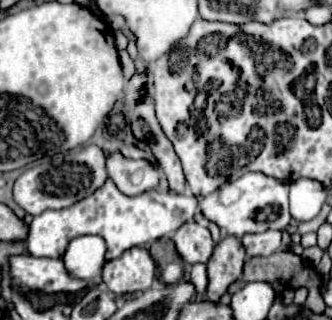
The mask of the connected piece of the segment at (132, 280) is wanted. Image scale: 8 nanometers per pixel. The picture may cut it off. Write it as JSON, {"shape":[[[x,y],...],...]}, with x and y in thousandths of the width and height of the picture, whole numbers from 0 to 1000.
{"shape":[[[404,769],[361,806],[319,819],[307,844],[307,875],[343,919],[367,919],[367,906],[392,906],[392,919],[434,913],[458,894],[464,869],[470,819],[452,788],[422,769]]]}

